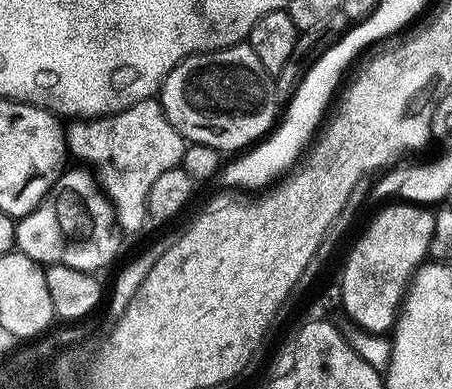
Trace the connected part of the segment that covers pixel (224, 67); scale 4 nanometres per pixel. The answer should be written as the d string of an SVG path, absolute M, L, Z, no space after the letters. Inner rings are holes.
M248 42L182 60L161 83L159 99L171 126L189 144L218 148L222 154L256 145L279 120L274 77L263 70Z

